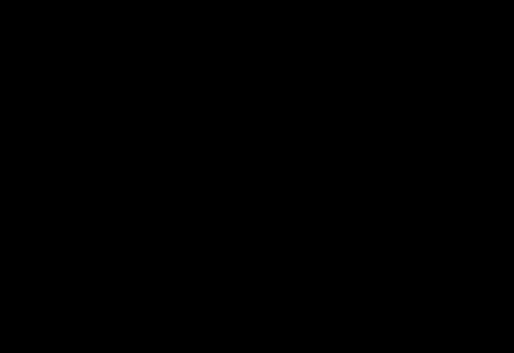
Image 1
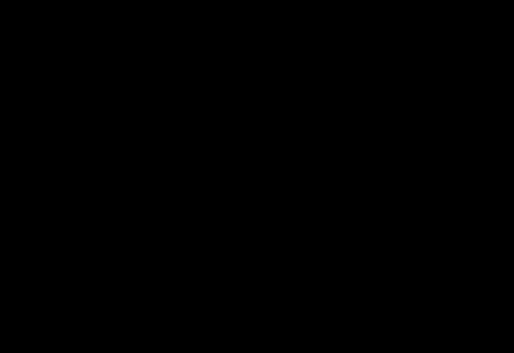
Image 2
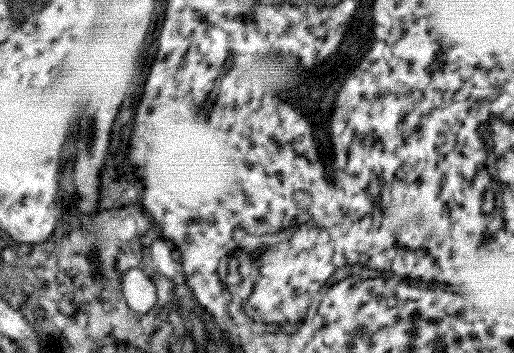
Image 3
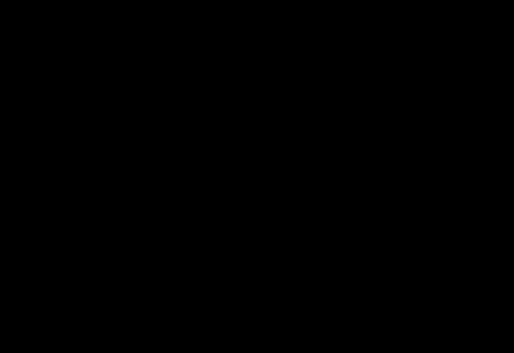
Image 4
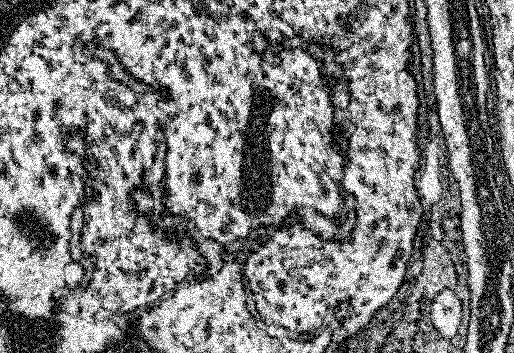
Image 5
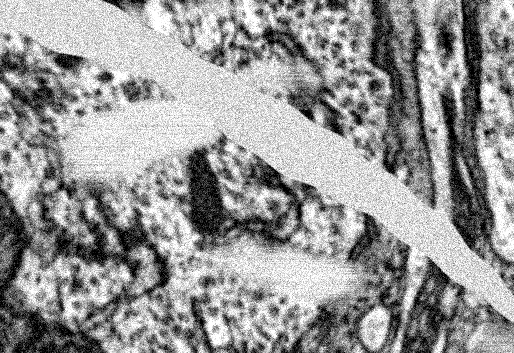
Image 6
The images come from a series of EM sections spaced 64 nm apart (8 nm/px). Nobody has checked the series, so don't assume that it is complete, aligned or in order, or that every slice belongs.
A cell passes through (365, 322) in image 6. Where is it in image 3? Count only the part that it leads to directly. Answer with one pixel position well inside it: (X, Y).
(138, 290)

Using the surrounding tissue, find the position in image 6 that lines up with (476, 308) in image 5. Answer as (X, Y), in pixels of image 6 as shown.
(408, 318)

